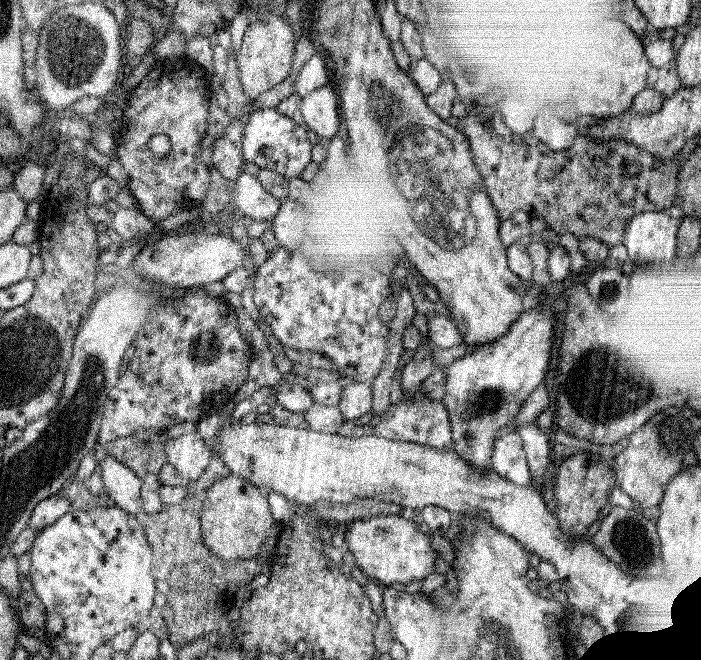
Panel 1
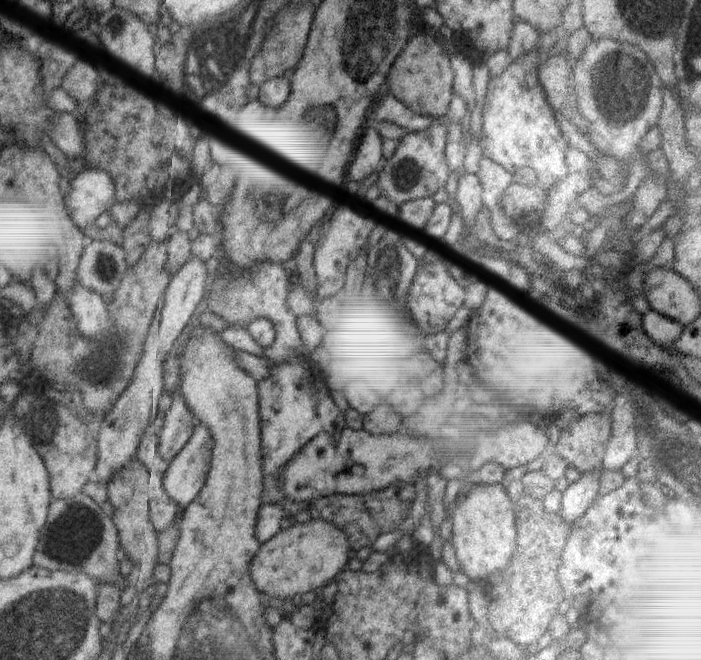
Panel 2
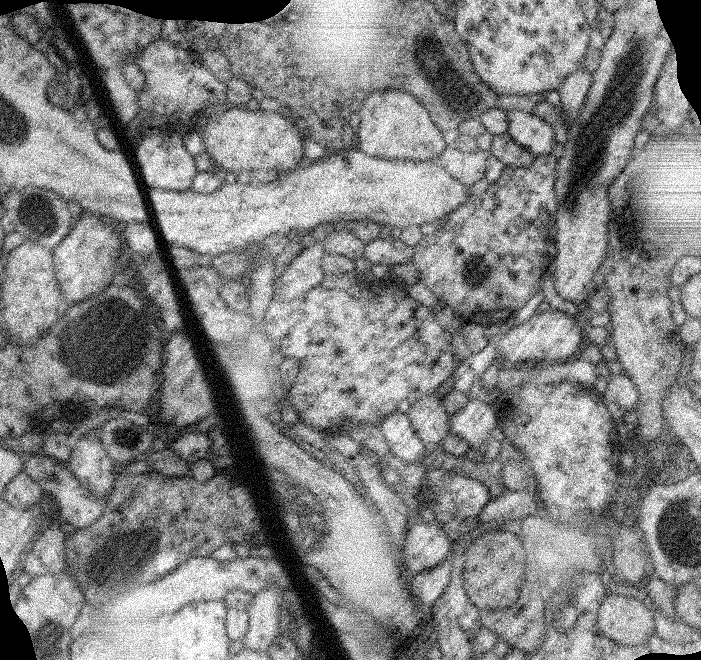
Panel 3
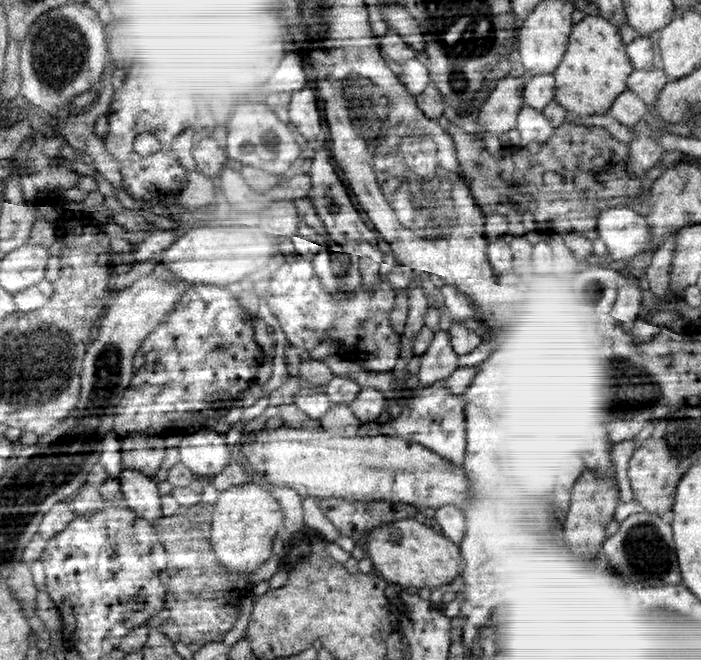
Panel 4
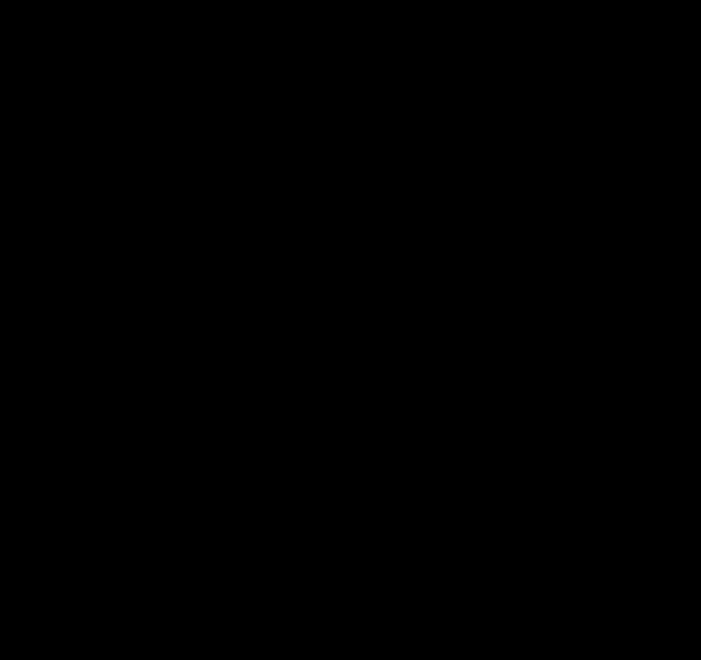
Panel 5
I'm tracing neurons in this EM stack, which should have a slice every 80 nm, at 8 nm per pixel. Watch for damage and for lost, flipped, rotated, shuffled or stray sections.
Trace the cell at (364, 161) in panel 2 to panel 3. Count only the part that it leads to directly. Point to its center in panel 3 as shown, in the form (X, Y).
(424, 546)

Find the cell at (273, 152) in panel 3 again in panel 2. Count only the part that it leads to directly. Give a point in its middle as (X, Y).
(296, 560)

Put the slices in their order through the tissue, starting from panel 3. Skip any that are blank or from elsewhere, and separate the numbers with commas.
3, 1, 4, 2

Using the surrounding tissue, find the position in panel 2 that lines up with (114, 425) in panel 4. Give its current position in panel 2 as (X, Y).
(614, 412)

